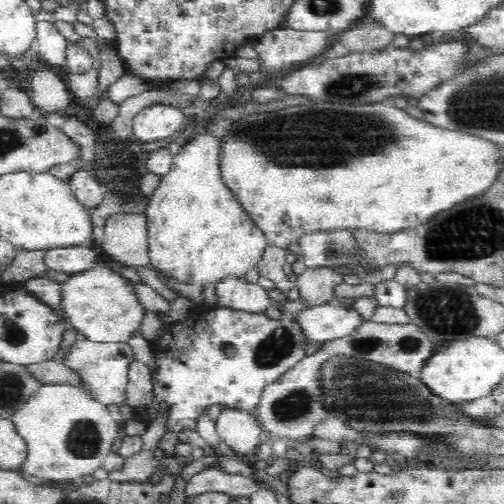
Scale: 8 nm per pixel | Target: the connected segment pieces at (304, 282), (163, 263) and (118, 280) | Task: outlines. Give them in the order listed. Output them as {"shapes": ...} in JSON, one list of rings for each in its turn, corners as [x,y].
{"shapes":[[[[332,268],[306,269],[297,280],[295,295],[308,303],[323,303],[334,286],[344,283],[344,275]]],[[[210,131],[192,136],[175,154],[170,170],[153,186],[145,215],[149,255],[157,272],[165,272],[178,280],[198,285],[217,282],[224,276],[244,276],[260,260],[267,247],[264,233],[224,180],[222,156],[227,140],[226,135],[220,138],[213,136]]],[[[96,266],[88,272],[80,275],[71,275],[69,280],[62,285],[63,299],[61,309],[65,312],[64,316],[67,323],[77,331],[82,332],[87,340],[96,343],[128,343],[143,323],[147,315],[147,308],[143,305],[142,297],[139,296],[136,283],[122,277],[120,272],[114,272],[107,266]]]]}

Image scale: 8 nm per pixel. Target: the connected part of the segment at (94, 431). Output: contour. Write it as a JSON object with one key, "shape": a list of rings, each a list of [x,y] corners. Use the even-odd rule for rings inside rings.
{"shape":[[[44,384],[12,416],[17,433],[27,442],[28,458],[23,468],[36,476],[37,485],[56,482],[62,486],[89,479],[112,452],[118,436],[117,422],[96,396],[68,384]]]}

